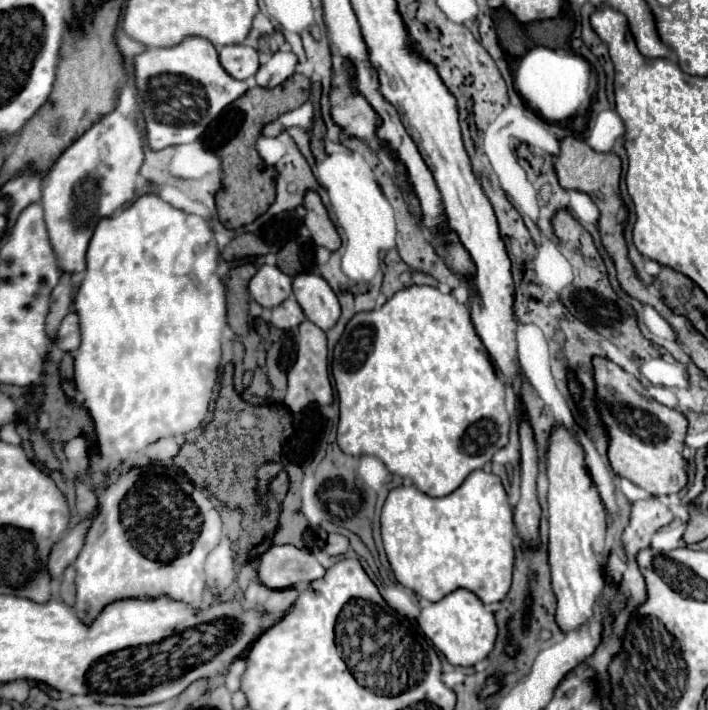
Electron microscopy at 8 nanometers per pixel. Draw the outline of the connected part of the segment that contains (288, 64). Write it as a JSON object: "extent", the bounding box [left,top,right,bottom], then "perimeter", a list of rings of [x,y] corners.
{"extent":[255,52,297,88],"perimeter":[[[275,52],[269,62],[259,66],[255,80],[263,88],[275,88],[283,84],[295,72],[297,56],[293,52]]]}

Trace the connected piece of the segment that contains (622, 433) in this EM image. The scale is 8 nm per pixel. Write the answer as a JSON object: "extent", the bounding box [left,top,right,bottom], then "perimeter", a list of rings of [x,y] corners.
{"extent":[593,358,687,496],"perimeter":[[[593,358],[593,380],[595,380],[595,398],[601,422],[607,430],[609,446],[607,456],[615,474],[631,480],[653,496],[677,494],[687,484],[685,458],[683,458],[683,440],[687,432],[685,416],[675,410],[659,404],[641,382],[625,372],[621,366],[609,358]]]}

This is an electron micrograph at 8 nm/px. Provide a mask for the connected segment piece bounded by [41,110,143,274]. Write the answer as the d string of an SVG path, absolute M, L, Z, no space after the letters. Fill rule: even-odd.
M117 110L103 116L93 128L89 128L75 144L71 144L55 162L55 166L49 170L49 174L43 180L43 198L41 206L45 210L45 224L49 232L49 242L55 252L57 264L61 272L75 274L85 270L85 252L87 244L95 232L95 226L101 218L113 216L117 208L131 202L135 196L135 178L139 174L139 168L143 164L143 146L141 136L135 128L135 124L121 116Z

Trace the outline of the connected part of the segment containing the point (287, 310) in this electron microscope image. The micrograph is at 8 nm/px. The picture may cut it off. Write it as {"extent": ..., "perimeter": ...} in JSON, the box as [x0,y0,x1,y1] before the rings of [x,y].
{"extent":[271,296,305,330],"perimeter":[[[289,296],[285,302],[281,302],[279,306],[271,308],[271,324],[275,328],[281,330],[289,330],[299,326],[305,320],[305,314],[301,310],[301,306],[297,304],[297,300],[293,296]]]}

